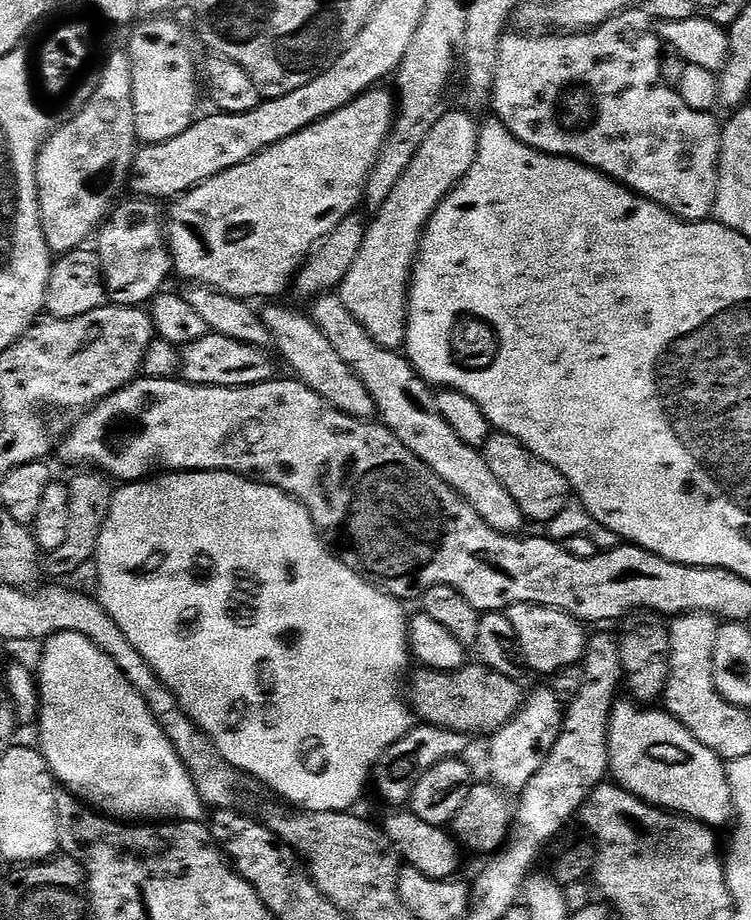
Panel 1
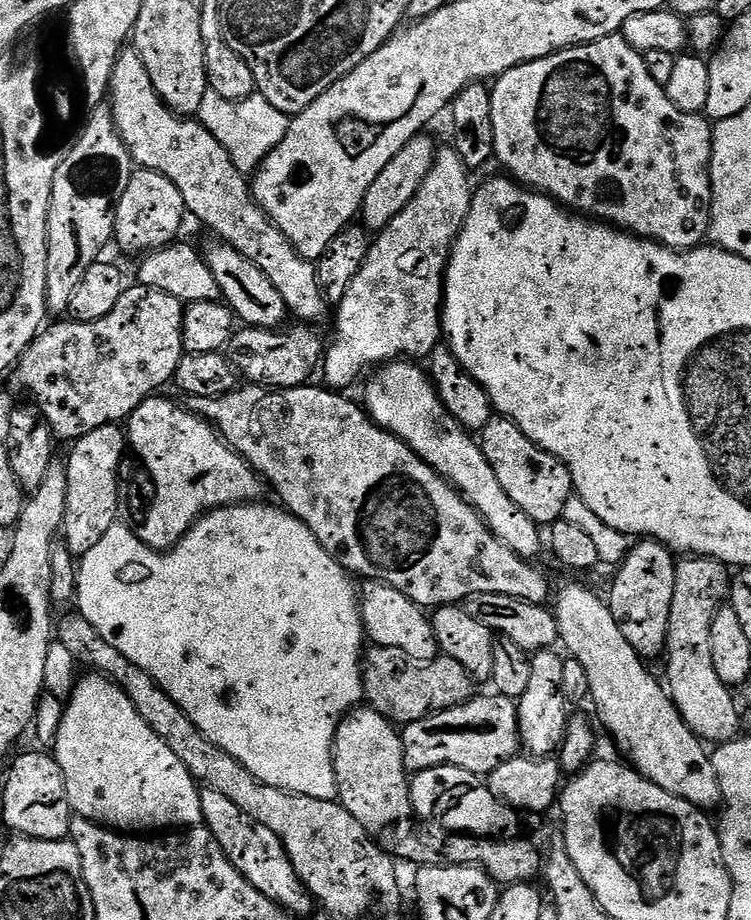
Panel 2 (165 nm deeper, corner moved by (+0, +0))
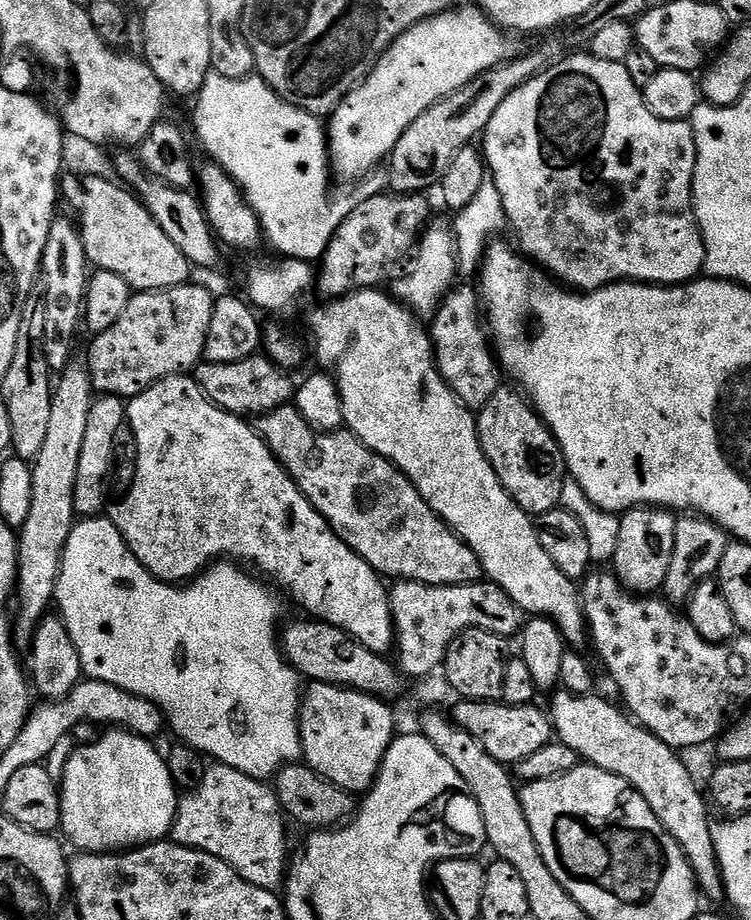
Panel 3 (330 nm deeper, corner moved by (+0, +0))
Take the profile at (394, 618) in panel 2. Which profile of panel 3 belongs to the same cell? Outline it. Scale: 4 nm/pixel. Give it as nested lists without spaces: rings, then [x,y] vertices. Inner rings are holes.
[[[181,374],[167,376],[164,380],[147,388],[142,394],[131,397],[126,404],[126,424],[129,429],[132,427],[132,436],[136,439],[136,477],[133,478],[132,489],[125,494],[124,500],[118,501],[116,505],[113,503],[107,509],[106,516],[116,527],[118,534],[122,534],[122,538],[128,549],[134,554],[134,558],[138,558],[138,562],[142,562],[142,566],[149,574],[157,576],[166,584],[176,586],[181,582],[195,580],[205,568],[217,563],[221,558],[231,558],[233,561],[243,562],[245,565],[253,564],[253,566],[248,566],[253,569],[261,568],[265,572],[265,574],[263,573],[265,577],[273,576],[308,611],[305,613],[309,617],[321,620],[323,624],[341,628],[344,632],[349,632],[357,642],[372,652],[388,654],[393,651],[394,629],[392,627],[392,598],[389,585],[385,583],[380,573],[375,572],[359,554],[350,550],[350,546],[346,546],[346,542],[342,542],[342,538],[338,538],[338,534],[334,534],[332,527],[324,521],[324,515],[304,497],[300,487],[292,481],[288,471],[276,461],[276,456],[268,449],[266,441],[261,438],[259,432],[247,419],[214,406],[204,397],[204,392],[196,385],[196,381],[191,375]]]

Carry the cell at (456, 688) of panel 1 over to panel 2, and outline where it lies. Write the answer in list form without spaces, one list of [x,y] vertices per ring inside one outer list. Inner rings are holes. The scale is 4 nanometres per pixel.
[[[369,647],[364,669],[364,700],[367,707],[397,726],[418,722],[435,712],[465,704],[474,695],[474,681],[454,658],[443,654],[434,660],[412,660],[402,650]]]

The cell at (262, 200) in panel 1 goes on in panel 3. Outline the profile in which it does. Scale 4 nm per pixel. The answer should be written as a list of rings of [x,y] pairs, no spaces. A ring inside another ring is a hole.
[[[457,6],[451,12],[431,16],[430,19],[406,30],[406,34],[399,36],[380,55],[380,60],[372,67],[372,71],[363,80],[353,84],[352,89],[344,95],[342,102],[333,110],[327,121],[328,154],[335,175],[337,172],[338,175],[352,180],[351,182],[363,180],[375,169],[372,167],[379,160],[387,161],[391,157],[398,138],[402,138],[404,131],[426,110],[430,110],[430,106],[462,90],[486,70],[513,59],[518,49],[511,39],[515,40],[501,31],[485,12],[475,6]]]

